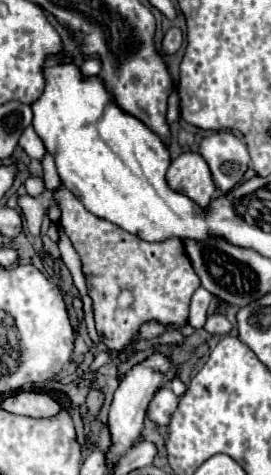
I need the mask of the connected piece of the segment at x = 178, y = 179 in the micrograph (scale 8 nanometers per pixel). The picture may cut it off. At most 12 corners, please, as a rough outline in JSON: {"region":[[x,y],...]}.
{"region":[[186,151],[166,173],[172,189],[206,207],[216,193],[208,163]]}

